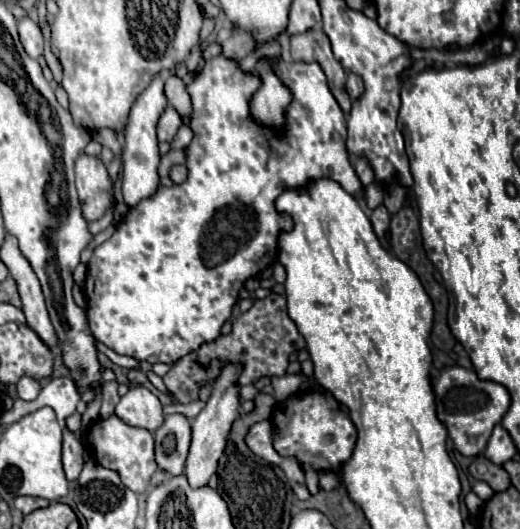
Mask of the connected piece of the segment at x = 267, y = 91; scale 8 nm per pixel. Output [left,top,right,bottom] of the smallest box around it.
[251,60,291,128]

